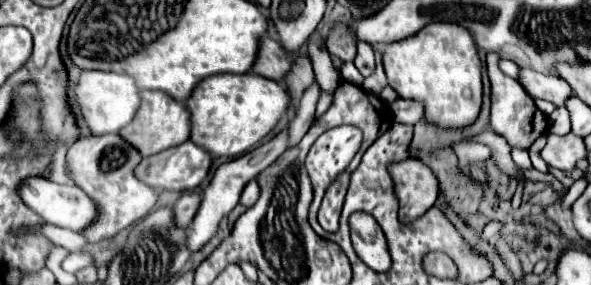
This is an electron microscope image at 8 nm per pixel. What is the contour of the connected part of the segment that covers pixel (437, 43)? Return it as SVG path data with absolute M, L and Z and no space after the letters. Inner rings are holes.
M434 22L424 26L414 36L408 36L404 40L392 42L384 48L384 70L388 76L388 84L398 92L398 96L420 100L426 108L424 118L446 128L462 128L476 120L482 104L482 68L476 44L472 40L472 34L458 26L458 24L442 24Z

